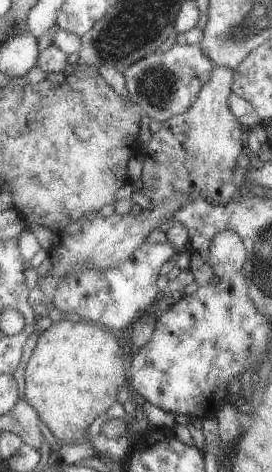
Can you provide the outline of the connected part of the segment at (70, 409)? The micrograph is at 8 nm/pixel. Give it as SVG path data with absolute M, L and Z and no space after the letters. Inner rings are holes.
M85 320L53 322L39 334L23 370L23 399L33 407L54 444L81 441L90 423L116 402L119 387L126 387L119 342L112 331Z

